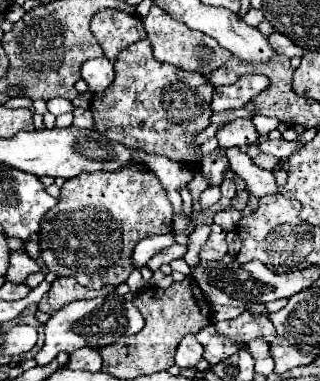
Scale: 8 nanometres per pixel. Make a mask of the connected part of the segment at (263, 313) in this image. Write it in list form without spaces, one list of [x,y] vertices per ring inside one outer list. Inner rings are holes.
[[[263,303],[249,305],[239,317],[231,321],[219,321],[215,323],[217,333],[237,341],[237,343],[247,343],[255,337],[263,337],[267,343],[275,339],[275,327],[269,319],[269,311]]]

